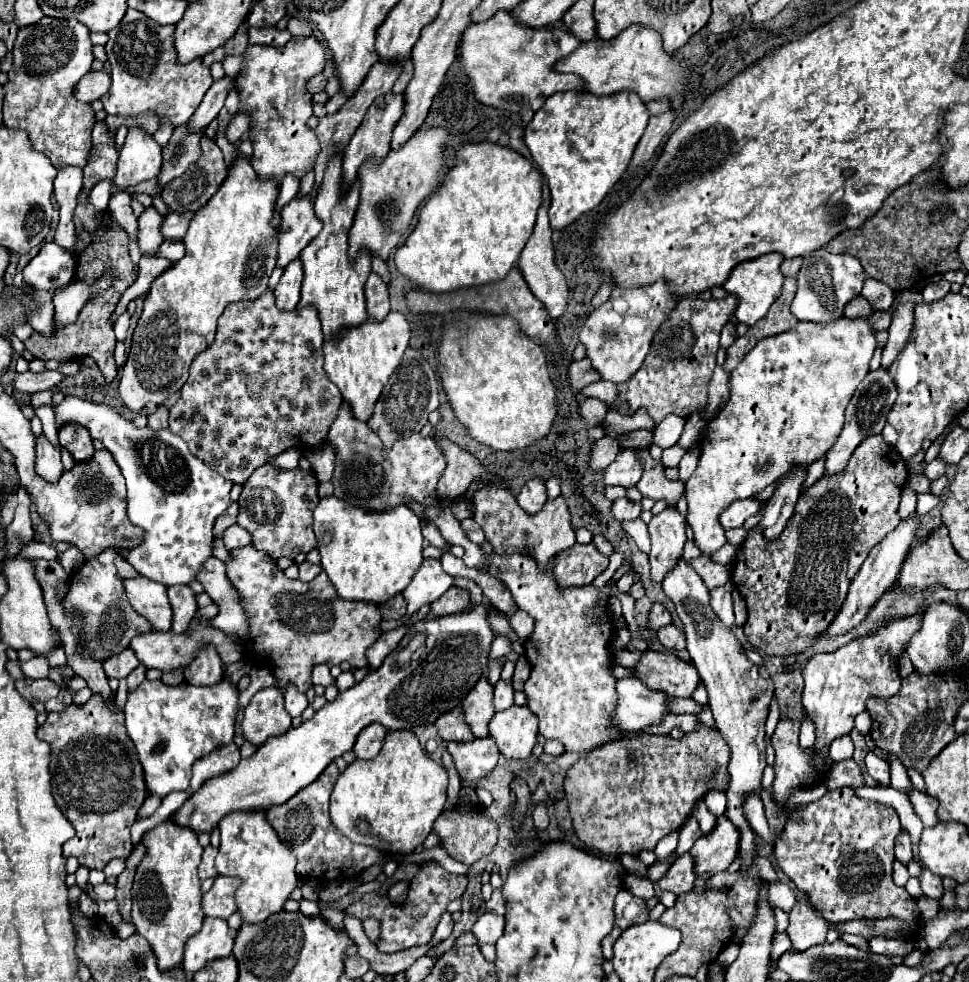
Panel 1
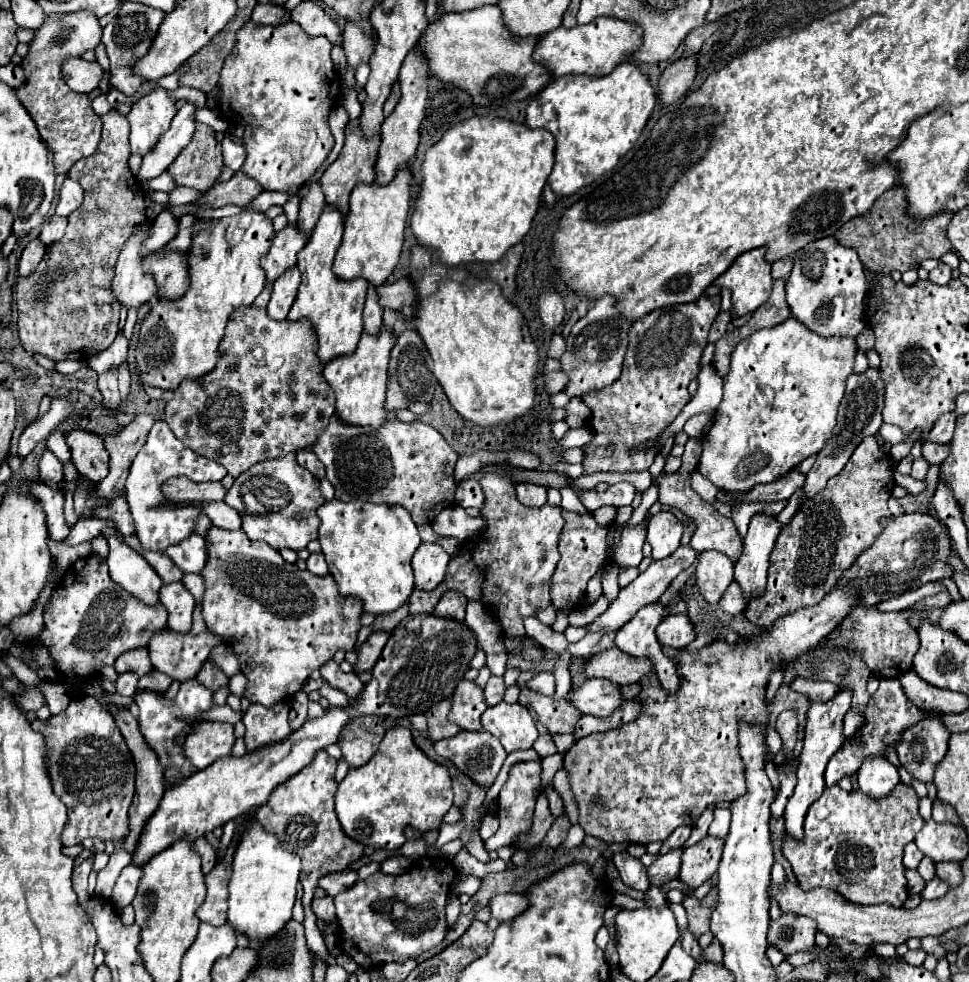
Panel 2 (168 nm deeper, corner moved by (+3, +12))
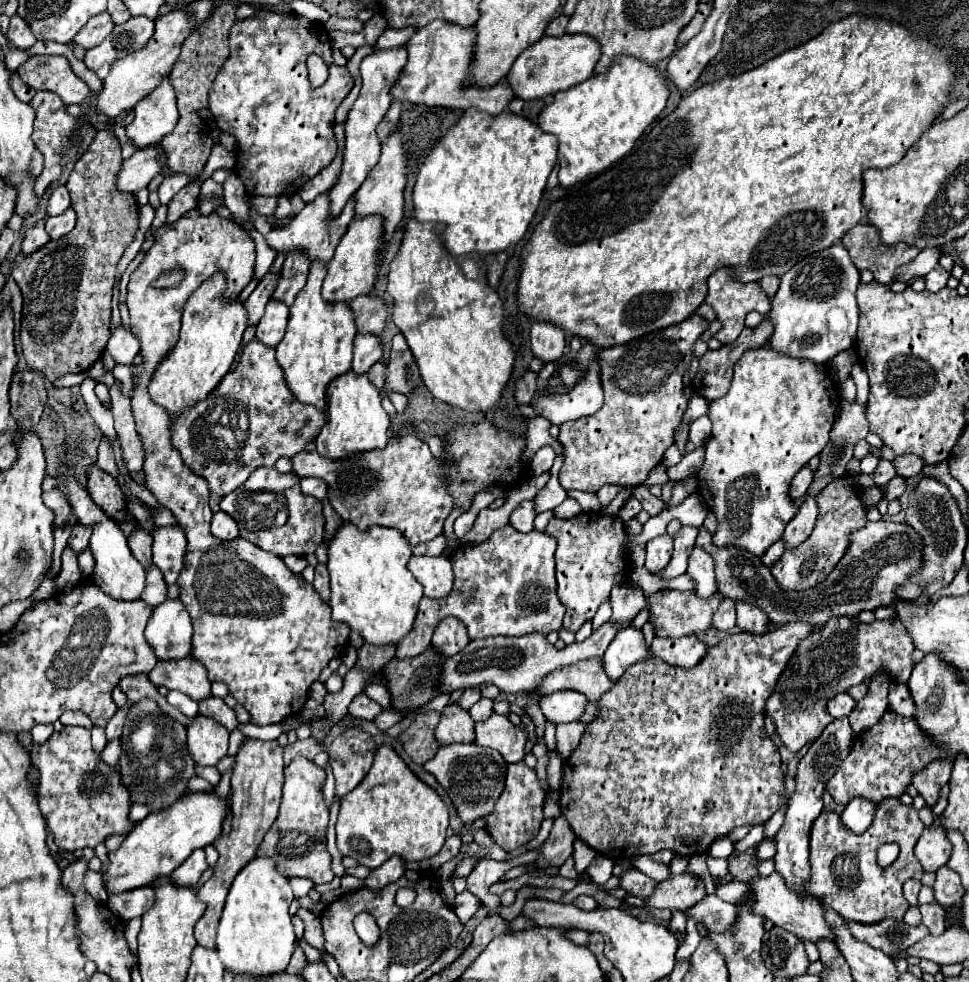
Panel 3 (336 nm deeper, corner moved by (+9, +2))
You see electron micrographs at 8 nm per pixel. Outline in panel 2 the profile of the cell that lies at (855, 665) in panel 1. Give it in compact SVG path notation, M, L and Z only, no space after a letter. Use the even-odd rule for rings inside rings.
M842 688L832 700L828 702L810 702L810 710L808 710L808 724L806 724L806 738L804 738L804 748L800 754L800 768L798 768L798 784L794 790L794 796L790 798L786 812L784 812L784 820L786 820L786 834L792 836L794 840L802 840L804 838L804 816L808 812L808 806L818 800L818 796L822 796L826 782L824 782L824 770L828 760L832 758L834 752L838 752L838 748L844 744L846 736L842 732L842 720L846 716L846 712L850 710L850 700L852 700L852 692Z

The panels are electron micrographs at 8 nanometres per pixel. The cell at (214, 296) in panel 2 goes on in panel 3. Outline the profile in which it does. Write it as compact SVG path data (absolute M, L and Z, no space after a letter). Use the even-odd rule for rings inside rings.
M216 272L188 298L182 312L180 338L152 374L148 386L152 400L168 412L174 412L174 416L182 410L182 406L192 406L214 390L214 386L230 370L240 348L242 334L248 324L248 312L238 296L228 302L224 290L226 276L224 272Z

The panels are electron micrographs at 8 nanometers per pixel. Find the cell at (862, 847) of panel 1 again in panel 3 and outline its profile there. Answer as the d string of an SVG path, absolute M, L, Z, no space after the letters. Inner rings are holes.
M898 798L882 800L882 804L878 804L878 812L874 816L872 826L862 834L854 834L852 830L848 830L836 812L822 812L810 830L810 866L812 866L812 870L810 870L810 880L804 884L806 894L816 896L818 900L822 900L826 906L836 910L846 920L854 920L854 922L862 922L862 924L880 922L884 918L900 920L904 916L904 912L910 908L910 904L902 896L902 884L906 882L906 878L922 876L922 866L914 856L914 844L918 842L922 830L924 830L924 824L918 818L918 810L914 806L904 806ZM888 842L898 844L900 854L894 860L894 864L882 868L876 860L876 852L882 844L888 844Z

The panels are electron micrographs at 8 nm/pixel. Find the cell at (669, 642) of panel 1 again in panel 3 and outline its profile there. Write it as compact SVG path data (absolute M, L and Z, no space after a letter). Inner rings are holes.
M654 636L650 652L652 652L652 656L656 656L672 666L692 668L706 654L706 644L696 636L680 636L680 638Z

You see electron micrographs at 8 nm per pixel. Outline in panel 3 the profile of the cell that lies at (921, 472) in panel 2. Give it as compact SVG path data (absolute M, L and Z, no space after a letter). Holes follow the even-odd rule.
M896 476L896 478L892 478L892 480L888 482L888 494L886 494L886 498L888 498L888 500L900 498L900 496L904 494L904 490L906 490L906 478Z

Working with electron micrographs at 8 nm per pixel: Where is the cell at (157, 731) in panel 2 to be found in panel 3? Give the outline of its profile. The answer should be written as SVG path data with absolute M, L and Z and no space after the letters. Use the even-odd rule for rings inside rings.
M168 692L168 702L172 702L172 706L176 706L182 714L194 718L198 714L198 702L194 702L192 698L188 698L182 692Z

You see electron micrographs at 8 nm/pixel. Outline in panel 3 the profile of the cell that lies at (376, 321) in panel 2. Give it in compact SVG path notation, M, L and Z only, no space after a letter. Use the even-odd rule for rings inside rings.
M358 334L354 340L354 372L366 372L382 358L382 348L376 334Z

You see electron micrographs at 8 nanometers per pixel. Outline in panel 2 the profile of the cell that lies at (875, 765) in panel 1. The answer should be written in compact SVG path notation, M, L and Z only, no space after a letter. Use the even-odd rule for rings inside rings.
M870 756L858 770L858 790L872 800L886 798L900 782L898 770L884 756Z

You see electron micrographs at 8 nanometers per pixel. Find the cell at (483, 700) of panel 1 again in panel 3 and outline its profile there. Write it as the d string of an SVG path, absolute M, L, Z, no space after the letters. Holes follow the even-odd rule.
M448 704L436 726L436 740L442 746L452 742L474 742L474 720L458 704Z

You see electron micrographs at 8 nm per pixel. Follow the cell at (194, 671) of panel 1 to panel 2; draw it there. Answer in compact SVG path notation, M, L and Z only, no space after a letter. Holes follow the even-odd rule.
M206 662L204 666L202 666L202 670L198 672L198 678L196 678L202 686L206 686L206 688L210 688L212 692L216 692L218 688L228 688L228 676L222 672L222 670L218 670L212 662Z

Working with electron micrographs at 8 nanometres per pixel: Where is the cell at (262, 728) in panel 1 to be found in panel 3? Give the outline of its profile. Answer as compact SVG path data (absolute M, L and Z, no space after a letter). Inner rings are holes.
M246 738L236 754L236 764L232 770L232 832L230 836L220 836L214 846L220 852L220 858L214 866L214 874L208 882L204 882L198 890L198 898L206 904L204 916L196 922L194 934L200 946L214 948L216 946L216 928L218 920L224 908L226 894L230 890L232 878L242 870L248 860L256 856L256 848L262 842L264 834L270 830L272 822L276 820L278 814L278 804L280 804L280 790L284 782L284 760L282 760L282 748L278 746L276 740L256 740L256 738Z

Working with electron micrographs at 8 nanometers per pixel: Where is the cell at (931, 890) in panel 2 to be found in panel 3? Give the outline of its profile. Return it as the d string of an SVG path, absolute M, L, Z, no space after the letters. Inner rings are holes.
M936 902L920 906L920 912L922 912L922 922L926 924L926 928L930 930L932 936L940 936L946 930L946 924L944 924L946 910L940 908Z

